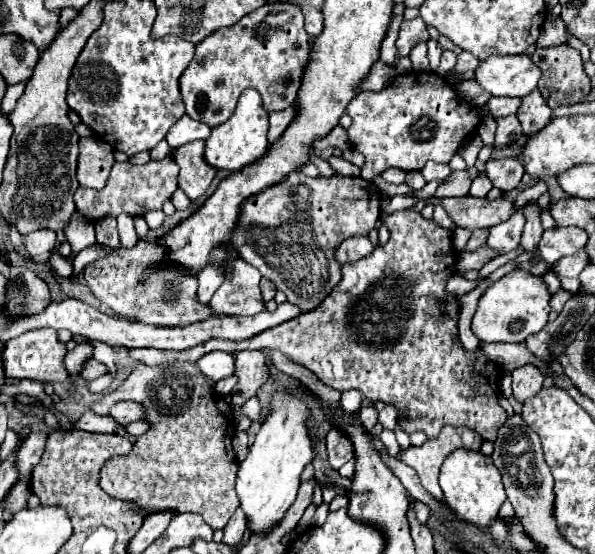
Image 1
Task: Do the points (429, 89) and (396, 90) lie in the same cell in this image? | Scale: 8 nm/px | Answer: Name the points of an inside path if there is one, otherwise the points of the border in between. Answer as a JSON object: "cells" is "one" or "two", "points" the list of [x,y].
{"cells":"one","points":[[413,92]]}

